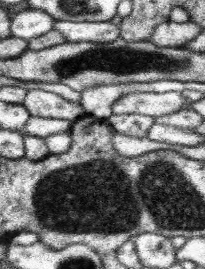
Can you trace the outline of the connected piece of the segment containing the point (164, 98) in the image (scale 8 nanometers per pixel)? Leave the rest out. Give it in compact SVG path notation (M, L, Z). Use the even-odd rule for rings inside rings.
M181 92L131 93L117 99L112 106L112 114L137 113L157 118L189 106L184 100Z

